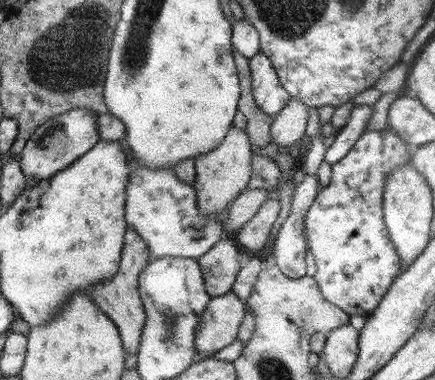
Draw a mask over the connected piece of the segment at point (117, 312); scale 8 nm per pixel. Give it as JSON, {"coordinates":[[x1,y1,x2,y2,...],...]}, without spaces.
{"coordinates":[[127,228,124,235,124,246,120,267,113,279,92,286,88,295,118,328,122,345,130,355,137,355,140,347,141,333,146,323,146,312,139,297,138,278,140,273,149,265,152,260,148,245,136,234,134,228]]}

